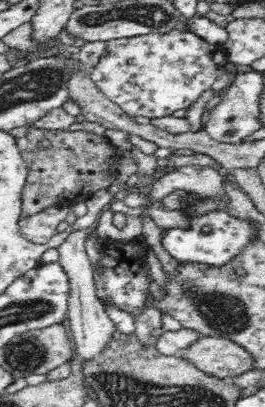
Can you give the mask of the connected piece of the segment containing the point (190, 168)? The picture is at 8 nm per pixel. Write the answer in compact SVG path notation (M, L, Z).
M182 164L180 168L173 168L163 179L157 180L150 194L142 196L136 192L124 191L120 197L130 206L146 206L159 202L174 190L188 190L198 196L212 196L220 198L224 203L229 203L228 194L222 183L222 173L212 168L202 168L199 164Z

